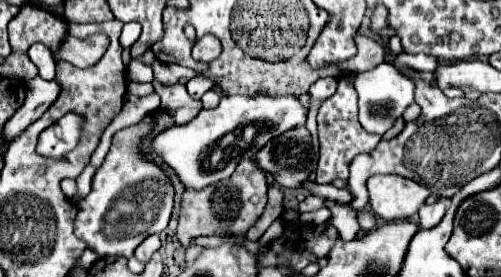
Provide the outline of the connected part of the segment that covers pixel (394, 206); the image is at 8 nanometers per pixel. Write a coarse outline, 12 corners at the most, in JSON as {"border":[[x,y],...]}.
{"border":[[373,175],[369,205],[383,221],[411,219],[431,195],[399,175]]}

